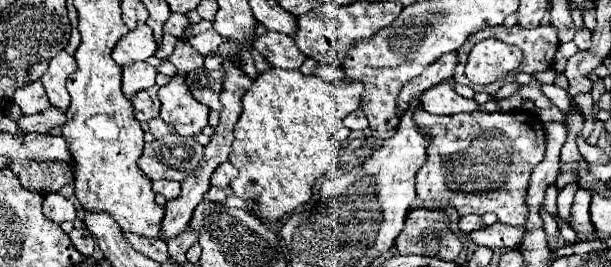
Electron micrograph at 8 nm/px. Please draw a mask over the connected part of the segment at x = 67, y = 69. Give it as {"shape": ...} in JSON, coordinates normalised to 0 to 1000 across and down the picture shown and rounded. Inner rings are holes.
{"shape":[[[108,187],[95,195],[95,202],[82,225],[79,262],[72,270],[72,285],[69,285],[65,300],[69,300],[72,330],[75,330],[75,352],[79,352],[85,397],[101,404],[101,412],[111,404],[111,390],[115,390],[115,352],[111,352],[111,337],[108,337],[108,300],[111,300],[111,285],[115,285],[121,262],[124,262],[121,217],[118,217]]]}

